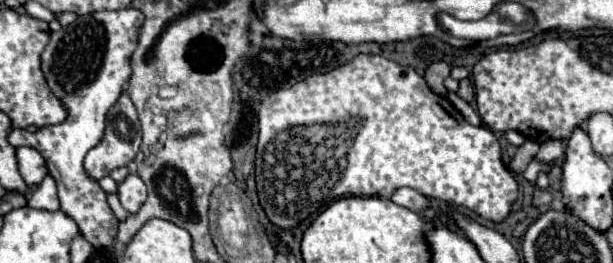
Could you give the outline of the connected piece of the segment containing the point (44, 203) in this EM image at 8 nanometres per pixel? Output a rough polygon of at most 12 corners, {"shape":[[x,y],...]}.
{"shape":[[50,175],[28,199],[32,209],[60,209],[56,183]]}

